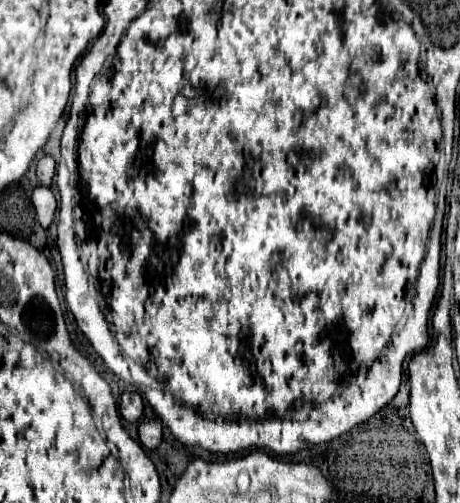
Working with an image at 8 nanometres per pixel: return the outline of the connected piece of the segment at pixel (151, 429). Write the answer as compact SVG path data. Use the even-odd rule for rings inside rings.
M142 420L138 426L138 438L144 448L156 448L162 442L162 422L156 420Z

